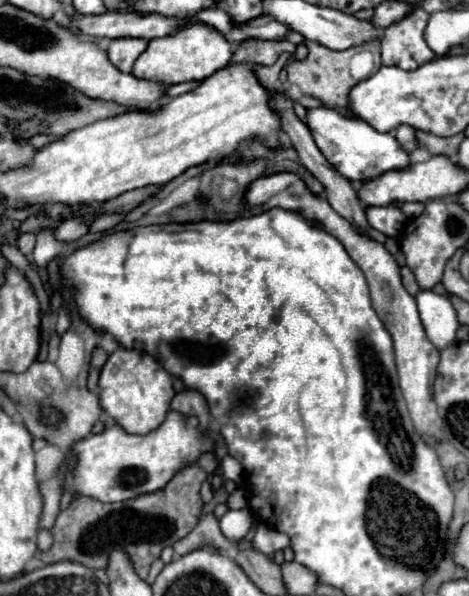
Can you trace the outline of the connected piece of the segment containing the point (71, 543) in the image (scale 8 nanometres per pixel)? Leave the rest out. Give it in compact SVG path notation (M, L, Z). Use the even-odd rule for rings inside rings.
M190 465L184 467L164 489L128 501L100 503L92 497L76 497L68 509L60 511L56 525L52 527L54 545L50 551L40 553L40 559L46 565L76 561L90 569L106 569L108 555L120 549L130 557L138 577L146 579L150 565L160 557L162 549L174 545L196 527L200 517L200 485L206 477L208 475L202 467Z

